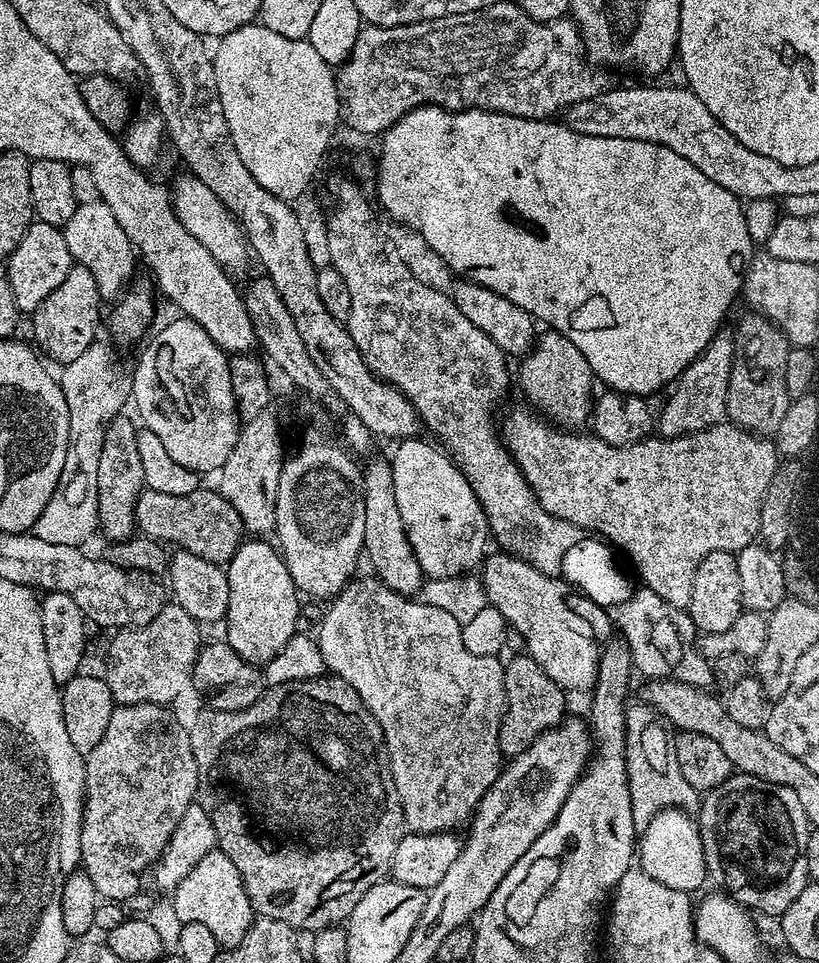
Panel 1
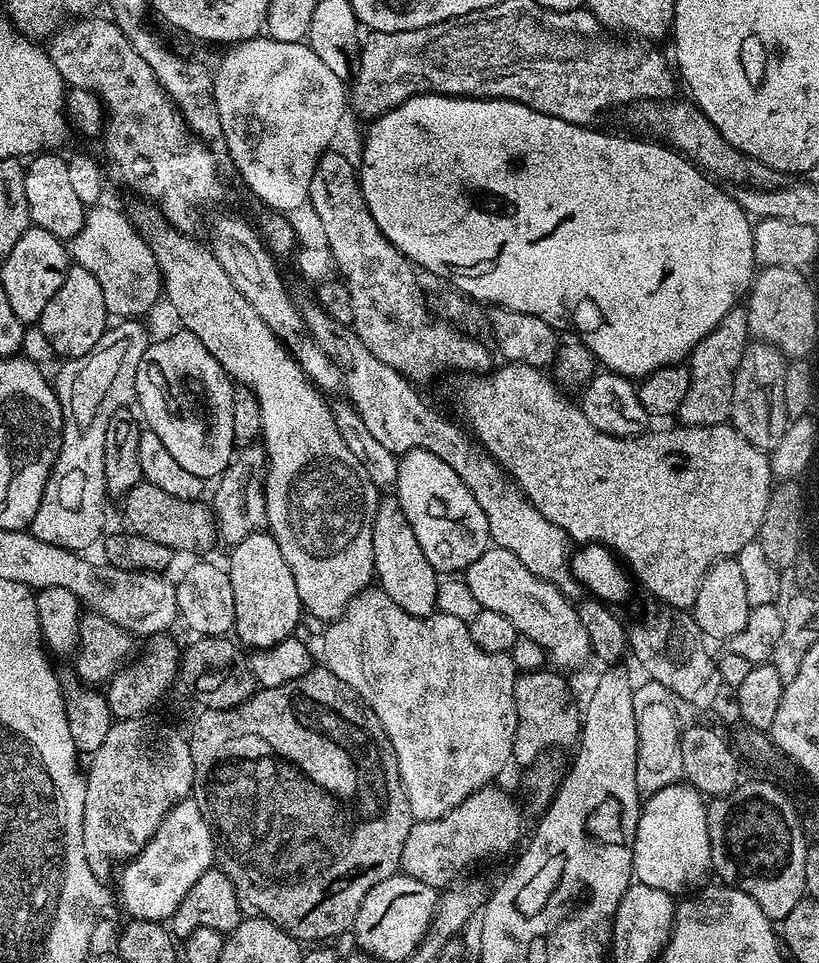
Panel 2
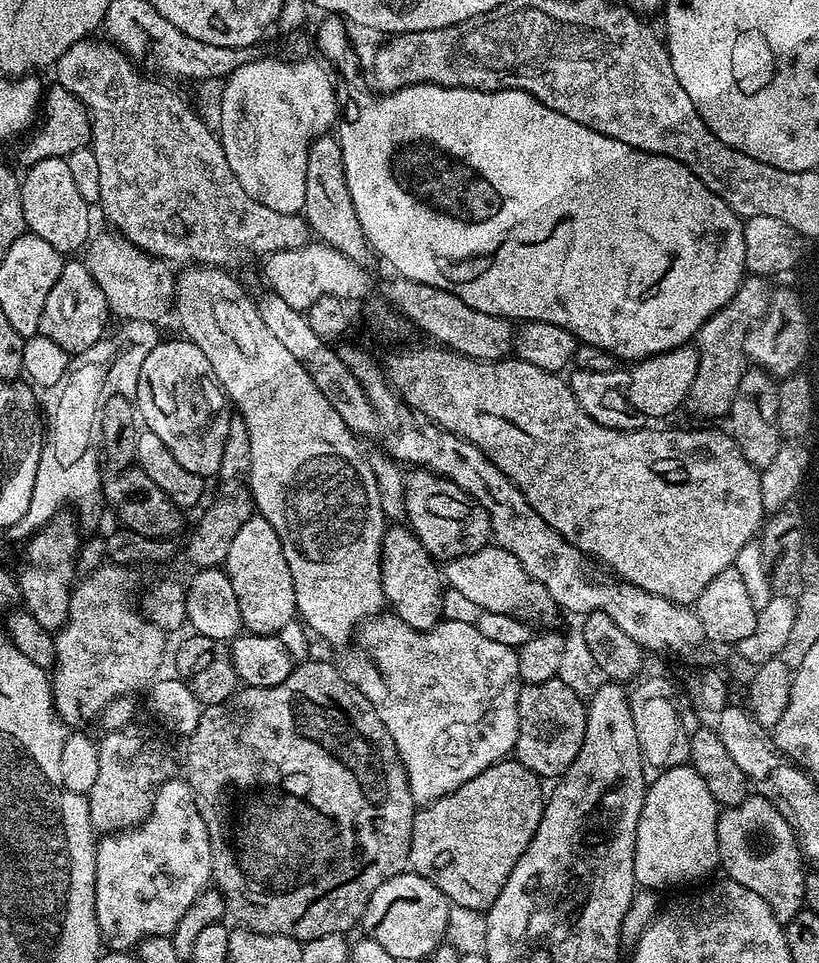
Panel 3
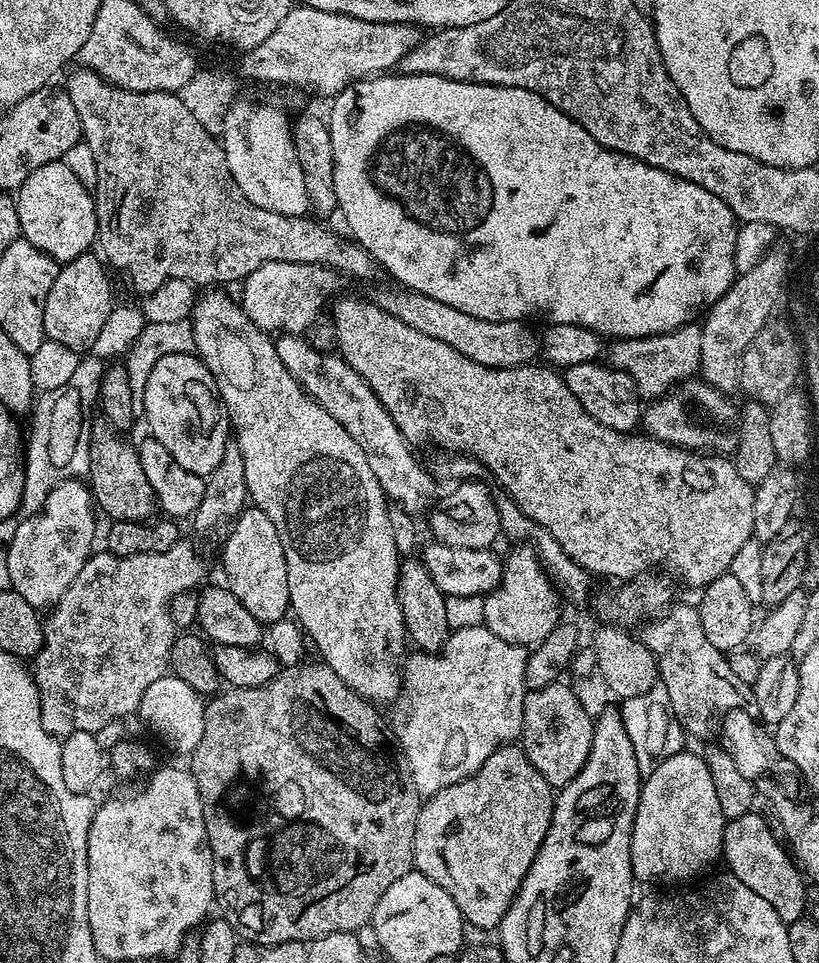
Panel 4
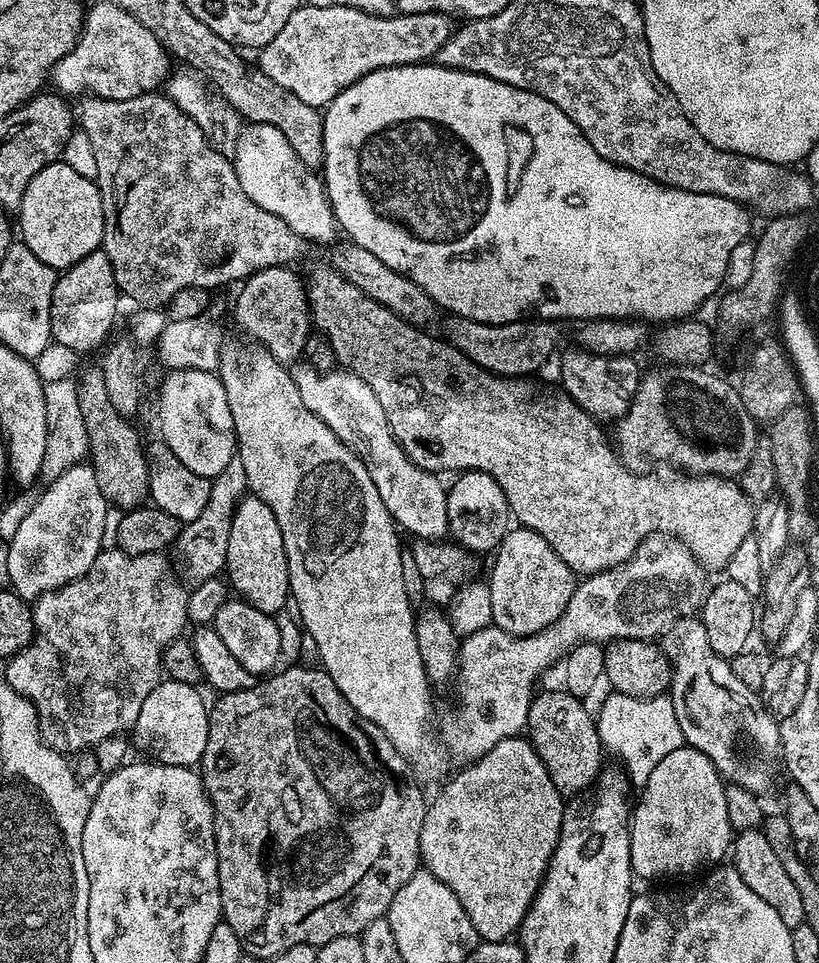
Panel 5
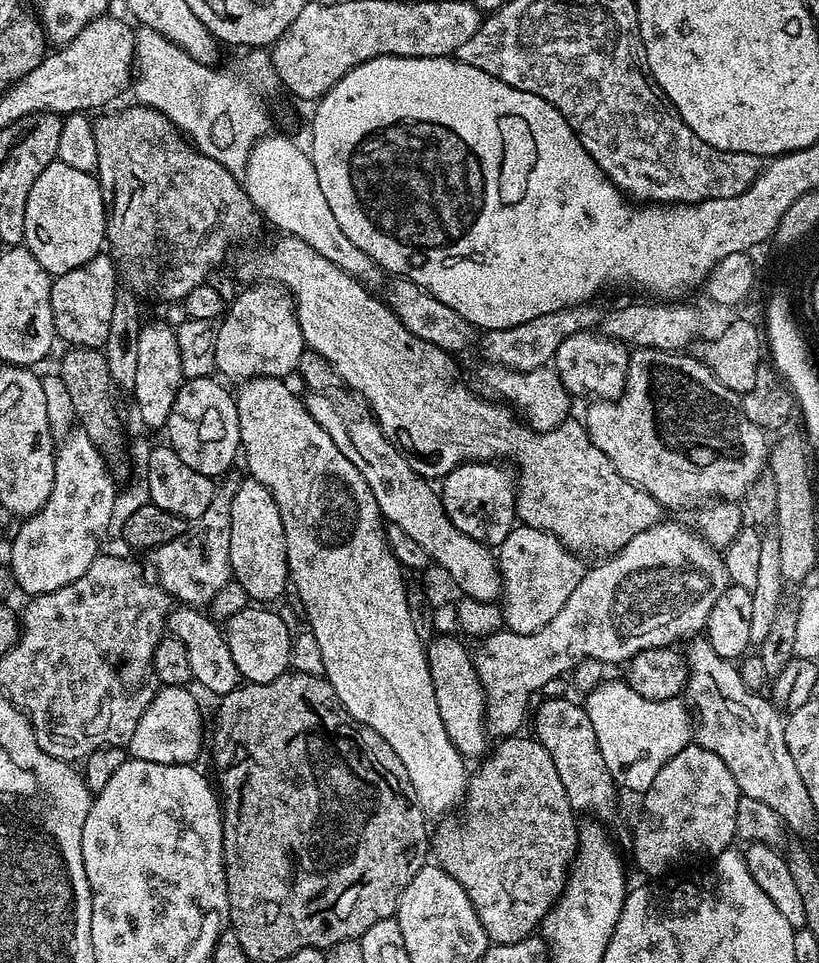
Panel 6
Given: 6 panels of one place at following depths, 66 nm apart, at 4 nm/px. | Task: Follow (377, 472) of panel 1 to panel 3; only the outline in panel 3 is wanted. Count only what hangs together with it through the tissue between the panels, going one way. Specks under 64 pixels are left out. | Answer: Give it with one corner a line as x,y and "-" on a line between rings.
400,522
385,527
380,565
385,601
390,608
392,604
391,611
398,618
402,618
402,622
414,626
414,630
423,632
440,623
446,589
442,579
442,568
428,553
426,546
422,546
422,542
412,533
411,528

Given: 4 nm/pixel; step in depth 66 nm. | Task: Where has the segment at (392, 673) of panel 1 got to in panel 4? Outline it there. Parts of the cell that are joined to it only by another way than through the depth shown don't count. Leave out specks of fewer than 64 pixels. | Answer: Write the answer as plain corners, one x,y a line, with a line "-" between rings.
481,623
468,629
449,631
447,642
438,652
416,650
413,653
402,664
402,687
394,704
394,736
412,787
421,797
427,798
474,775
494,750
513,743
523,733
524,697
528,692
526,664
530,652
522,645
502,641

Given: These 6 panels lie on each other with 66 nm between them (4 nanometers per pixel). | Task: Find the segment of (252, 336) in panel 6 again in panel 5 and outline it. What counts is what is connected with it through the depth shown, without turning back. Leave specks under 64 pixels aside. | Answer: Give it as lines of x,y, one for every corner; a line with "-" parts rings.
281,266
255,272
239,285
240,293
236,296
236,320
241,330
253,336
263,351
281,362
301,359
306,339
304,327
310,324
305,281
291,271
291,267

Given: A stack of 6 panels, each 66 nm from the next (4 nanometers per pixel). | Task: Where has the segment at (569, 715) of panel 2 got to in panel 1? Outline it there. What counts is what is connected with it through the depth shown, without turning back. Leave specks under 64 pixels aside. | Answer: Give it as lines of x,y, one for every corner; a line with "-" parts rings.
516,654
512,661
504,664
504,689
506,690
506,707
504,720
500,724
500,754
501,757
511,758
522,754
546,730
556,727
565,719
564,699
566,693
534,662
527,654

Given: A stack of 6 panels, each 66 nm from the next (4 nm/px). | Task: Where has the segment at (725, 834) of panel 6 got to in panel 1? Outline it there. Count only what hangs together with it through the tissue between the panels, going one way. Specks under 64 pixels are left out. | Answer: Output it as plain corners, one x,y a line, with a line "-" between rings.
667,808
665,812
658,813
639,835
638,868
650,874
654,882
670,886
670,890
696,894
704,880
706,884
709,879
699,823
689,813
678,808

